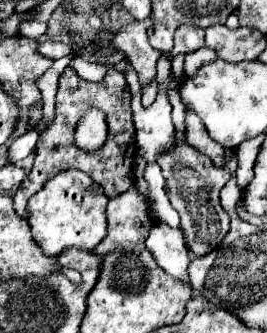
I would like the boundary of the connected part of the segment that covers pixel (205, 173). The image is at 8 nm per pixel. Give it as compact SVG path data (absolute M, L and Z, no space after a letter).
M177 142L175 148L169 152L163 152L159 156L159 162L163 178L165 178L165 192L171 202L171 206L181 216L181 226L187 242L191 244L191 252L195 256L203 256L205 252L211 252L217 248L217 244L225 238L229 232L229 216L219 204L219 190L227 184L227 180L233 176L238 167L237 156L231 156L231 160L217 168L207 156L203 156L199 150L191 148L187 142Z

